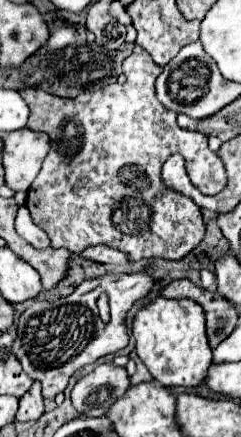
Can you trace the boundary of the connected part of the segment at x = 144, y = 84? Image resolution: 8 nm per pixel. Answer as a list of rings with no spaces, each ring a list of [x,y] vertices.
[[[135,46],[131,56],[123,62],[125,84],[109,84],[95,92],[83,92],[77,98],[59,98],[39,88],[19,90],[31,110],[27,128],[47,132],[51,140],[49,154],[27,192],[25,206],[29,208],[33,222],[47,232],[53,248],[67,248],[69,252],[79,254],[89,246],[105,244],[125,252],[129,260],[155,256],[181,260],[203,240],[205,224],[201,220],[201,208],[191,198],[165,188],[161,166],[171,154],[183,156],[193,186],[203,194],[219,194],[225,188],[225,168],[217,154],[209,150],[205,134],[181,130],[177,126],[177,114],[165,110],[161,102],[157,102],[153,82],[161,70],[163,68],[153,62],[145,48]]]

